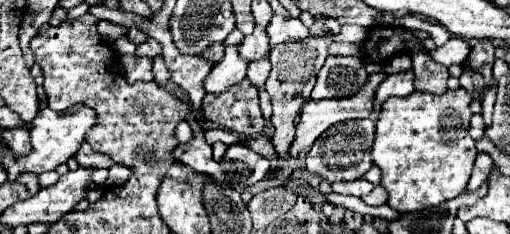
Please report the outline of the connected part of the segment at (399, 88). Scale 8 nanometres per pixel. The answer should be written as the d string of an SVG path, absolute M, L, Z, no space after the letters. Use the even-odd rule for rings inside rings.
M413 71L387 75L387 79L377 89L377 95L375 95L375 111L373 111L371 119L377 119L379 117L379 109L381 109L381 103L385 99L389 99L389 97L407 97L413 91L415 91L413 89Z

